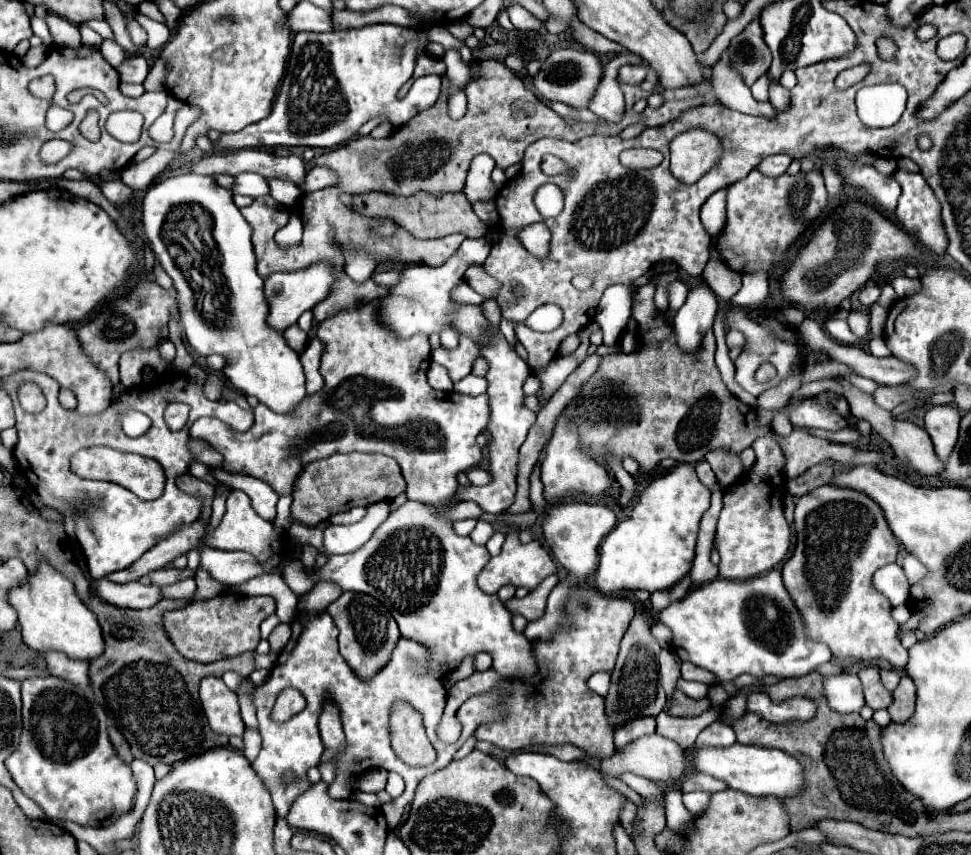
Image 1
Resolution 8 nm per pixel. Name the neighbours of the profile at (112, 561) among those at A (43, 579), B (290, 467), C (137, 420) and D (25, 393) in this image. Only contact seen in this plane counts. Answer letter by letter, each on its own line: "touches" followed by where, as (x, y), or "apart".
A: apart
B: touches (222, 422)
C: touches (140, 412)
D: touches (42, 394)

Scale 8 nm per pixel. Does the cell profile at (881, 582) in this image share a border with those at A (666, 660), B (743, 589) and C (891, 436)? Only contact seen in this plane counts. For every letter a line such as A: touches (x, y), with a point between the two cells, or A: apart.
A: apart
B: apart
C: apart

